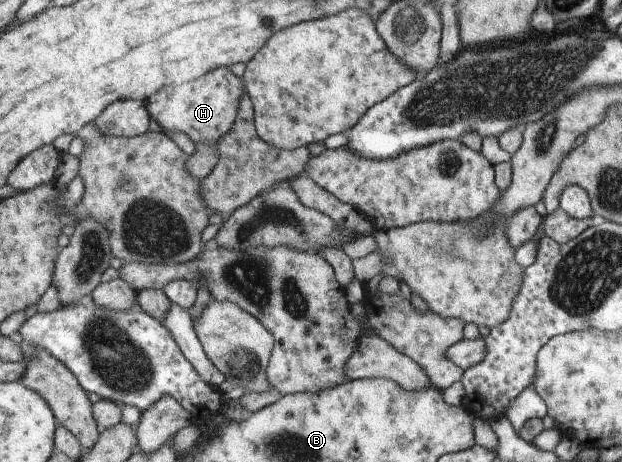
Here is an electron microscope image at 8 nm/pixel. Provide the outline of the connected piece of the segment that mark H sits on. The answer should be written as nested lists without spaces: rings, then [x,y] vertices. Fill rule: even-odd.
[[[220,66],[191,82],[160,87],[160,91],[147,97],[143,105],[162,133],[181,132],[192,143],[217,145],[219,138],[225,136],[234,123],[242,96],[241,78],[234,75],[229,67]]]

